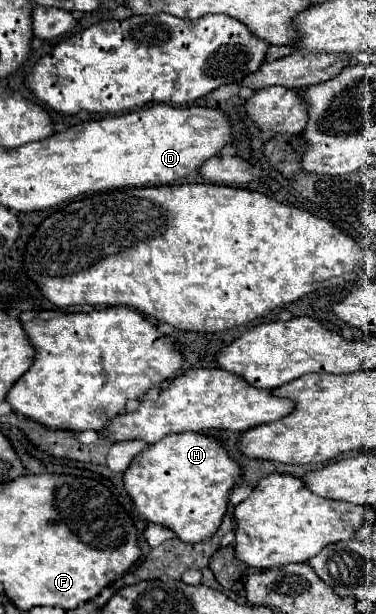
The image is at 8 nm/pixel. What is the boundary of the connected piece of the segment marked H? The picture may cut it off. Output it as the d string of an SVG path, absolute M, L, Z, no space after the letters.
M182 432L168 434L140 452L124 472L124 488L132 496L136 510L150 522L176 532L184 542L212 538L228 508L230 490L242 476L242 466L228 454L224 444L208 434Z

